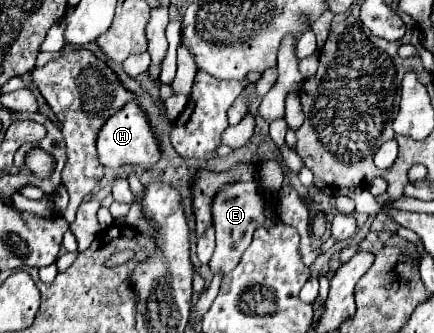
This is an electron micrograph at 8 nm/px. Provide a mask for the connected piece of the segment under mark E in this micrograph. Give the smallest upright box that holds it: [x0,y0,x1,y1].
[210,183,264,275]

